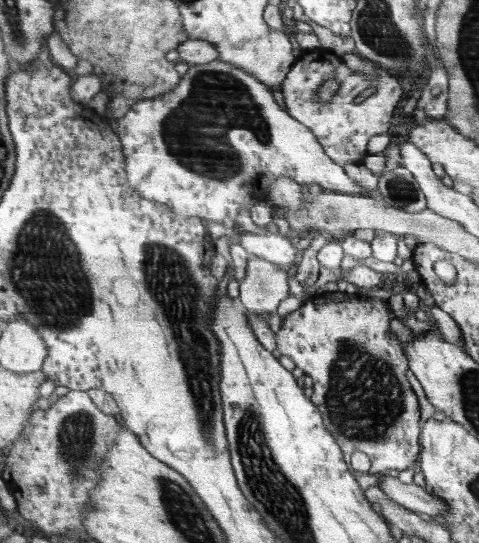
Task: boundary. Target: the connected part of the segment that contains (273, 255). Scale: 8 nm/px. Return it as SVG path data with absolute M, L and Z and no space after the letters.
M273 228L266 229L265 240L257 240L255 234L239 234L235 241L242 245L249 256L267 259L290 269L299 254L299 249L291 242L291 236L283 235Z

